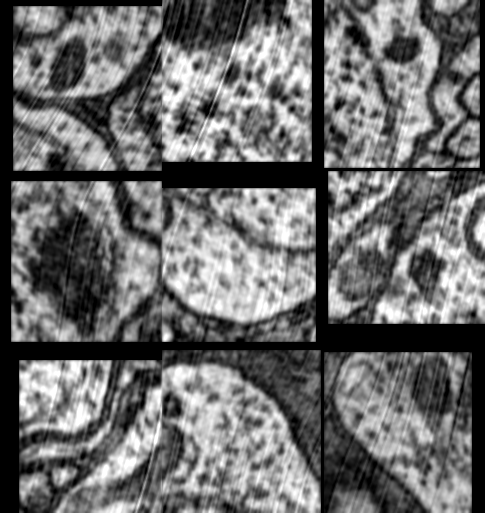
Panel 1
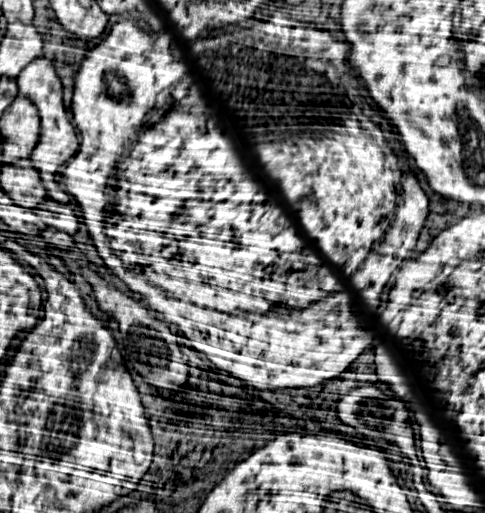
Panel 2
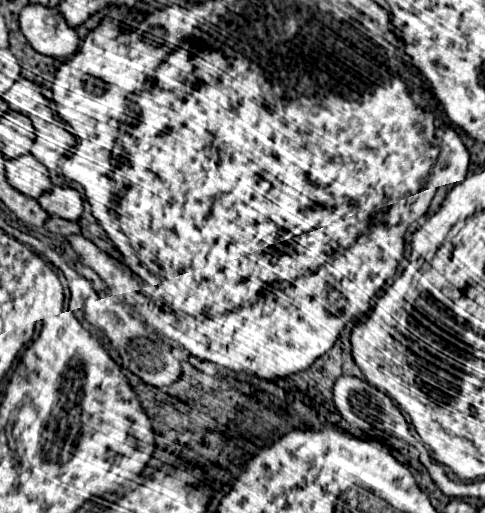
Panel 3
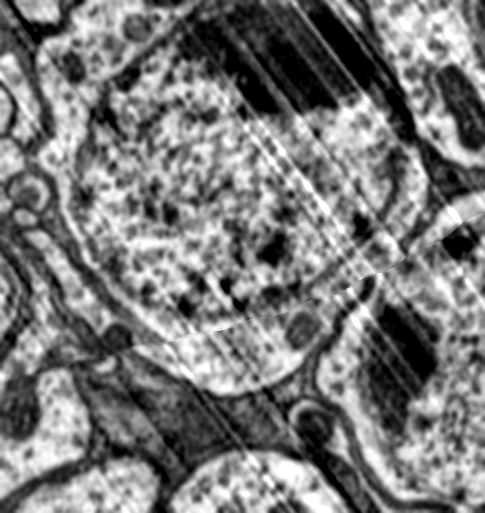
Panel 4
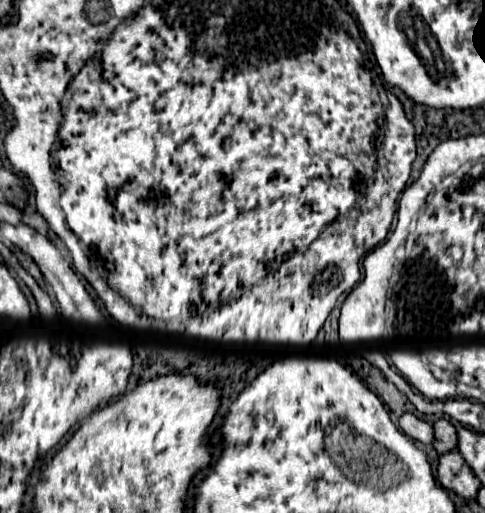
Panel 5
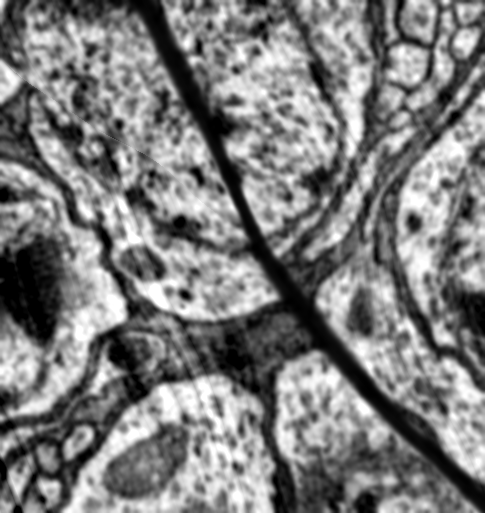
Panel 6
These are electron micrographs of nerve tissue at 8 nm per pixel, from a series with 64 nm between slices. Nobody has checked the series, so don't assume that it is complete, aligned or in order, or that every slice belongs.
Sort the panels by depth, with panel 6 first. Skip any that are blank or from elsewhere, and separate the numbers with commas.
6, 5, 4, 3, 2, 1

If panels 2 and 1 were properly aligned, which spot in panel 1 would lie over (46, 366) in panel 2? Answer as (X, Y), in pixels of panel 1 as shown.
(461, 295)

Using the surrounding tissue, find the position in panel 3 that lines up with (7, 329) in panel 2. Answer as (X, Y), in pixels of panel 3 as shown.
(1, 343)

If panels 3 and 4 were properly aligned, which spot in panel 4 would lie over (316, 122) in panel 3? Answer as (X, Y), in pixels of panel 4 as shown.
(287, 130)

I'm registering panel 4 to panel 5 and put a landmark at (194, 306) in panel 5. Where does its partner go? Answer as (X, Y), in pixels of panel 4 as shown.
(190, 307)

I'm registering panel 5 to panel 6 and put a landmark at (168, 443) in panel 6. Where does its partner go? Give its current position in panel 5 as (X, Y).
(345, 447)

